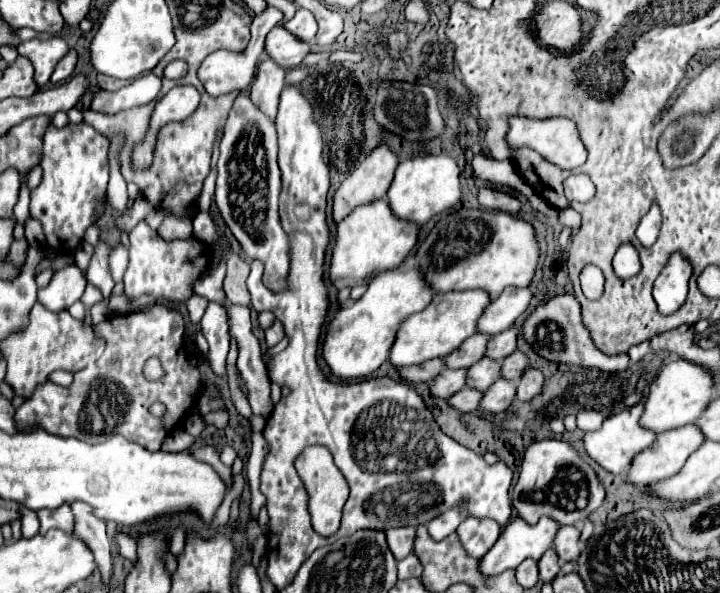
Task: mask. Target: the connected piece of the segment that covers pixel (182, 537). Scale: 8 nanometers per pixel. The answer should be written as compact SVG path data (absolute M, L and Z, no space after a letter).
M179 526L170 540L170 552L175 556L179 556L182 554L185 546L186 535L182 526Z

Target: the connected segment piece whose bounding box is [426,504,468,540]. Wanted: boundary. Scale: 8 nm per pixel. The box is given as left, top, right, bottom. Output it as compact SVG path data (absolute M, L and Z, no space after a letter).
M458 504L446 512L442 512L440 516L436 516L434 520L430 520L426 526L428 526L428 532L434 540L442 540L446 538L448 534L456 532L458 524L464 522L468 518L468 510L464 508L464 504Z

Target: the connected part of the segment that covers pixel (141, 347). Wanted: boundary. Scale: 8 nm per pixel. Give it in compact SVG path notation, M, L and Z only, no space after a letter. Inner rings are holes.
M156 304L150 312L142 314L126 314L126 316L110 316L108 320L100 322L94 326L96 336L100 336L106 342L104 354L96 362L98 370L80 370L74 374L74 382L70 388L62 388L58 384L44 384L32 400L26 400L18 410L16 410L16 428L26 430L26 428L40 428L56 436L74 436L90 444L98 444L108 440L114 434L122 434L126 440L136 442L148 450L160 450L162 440L170 430L180 426L184 418L188 416L192 404L198 398L200 390L200 372L194 368L184 350L182 350L182 334L184 334L184 318L178 310L172 310L164 304ZM150 356L158 356L164 368L164 376L156 382L150 382L142 374L142 366ZM162 402L166 406L166 416L164 418L152 418L148 412L150 404Z

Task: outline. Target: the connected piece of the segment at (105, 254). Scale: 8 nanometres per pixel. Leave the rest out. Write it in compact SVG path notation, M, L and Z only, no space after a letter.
M100 240L94 248L94 256L90 260L88 274L86 274L88 284L94 284L102 292L104 298L108 298L114 288L114 280L110 276L110 264L108 264L110 254L112 254L112 246L108 242Z

